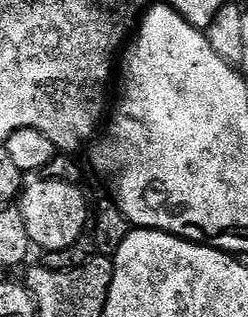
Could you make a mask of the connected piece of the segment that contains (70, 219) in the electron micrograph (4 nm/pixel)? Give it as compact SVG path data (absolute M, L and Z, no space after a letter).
M36 178L32 184L25 185L20 196L19 209L23 214L23 221L26 222L27 232L35 247L42 248L44 252L69 251L87 229L90 222L90 204L77 184L68 183L65 180L54 180L50 178Z

